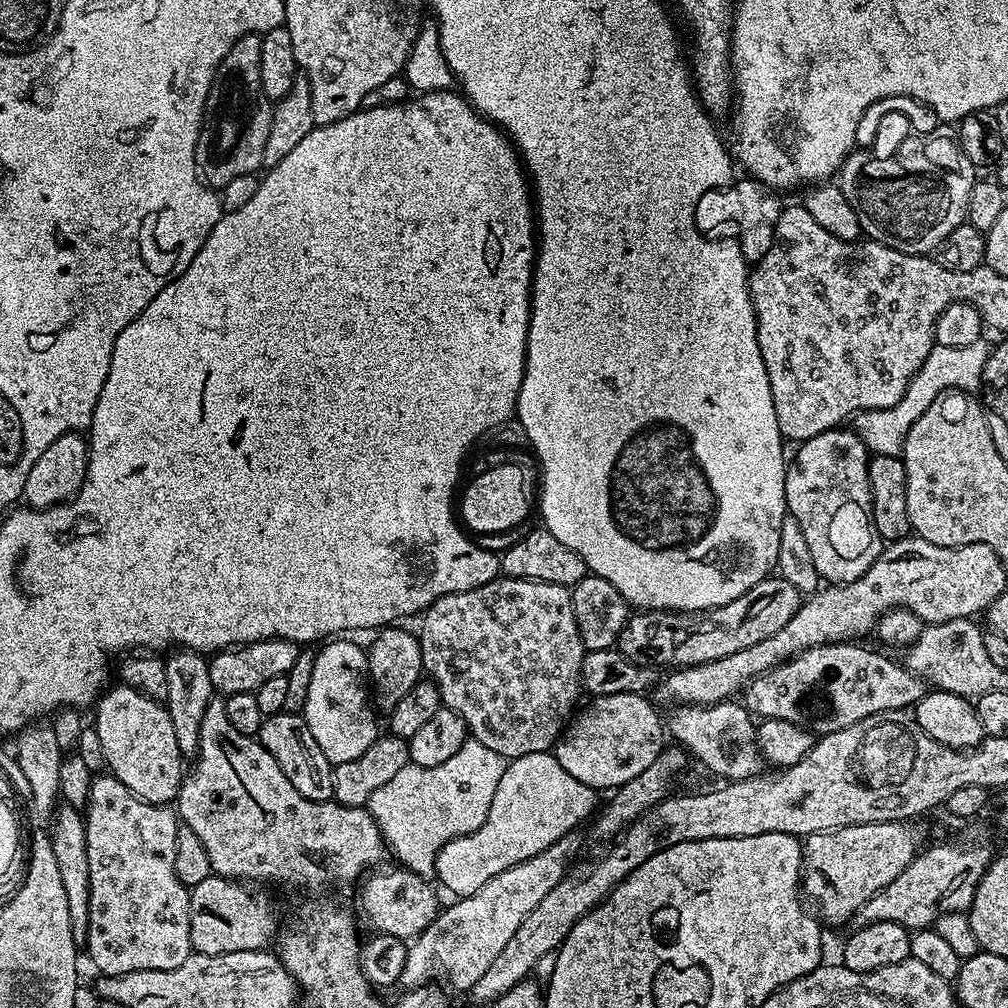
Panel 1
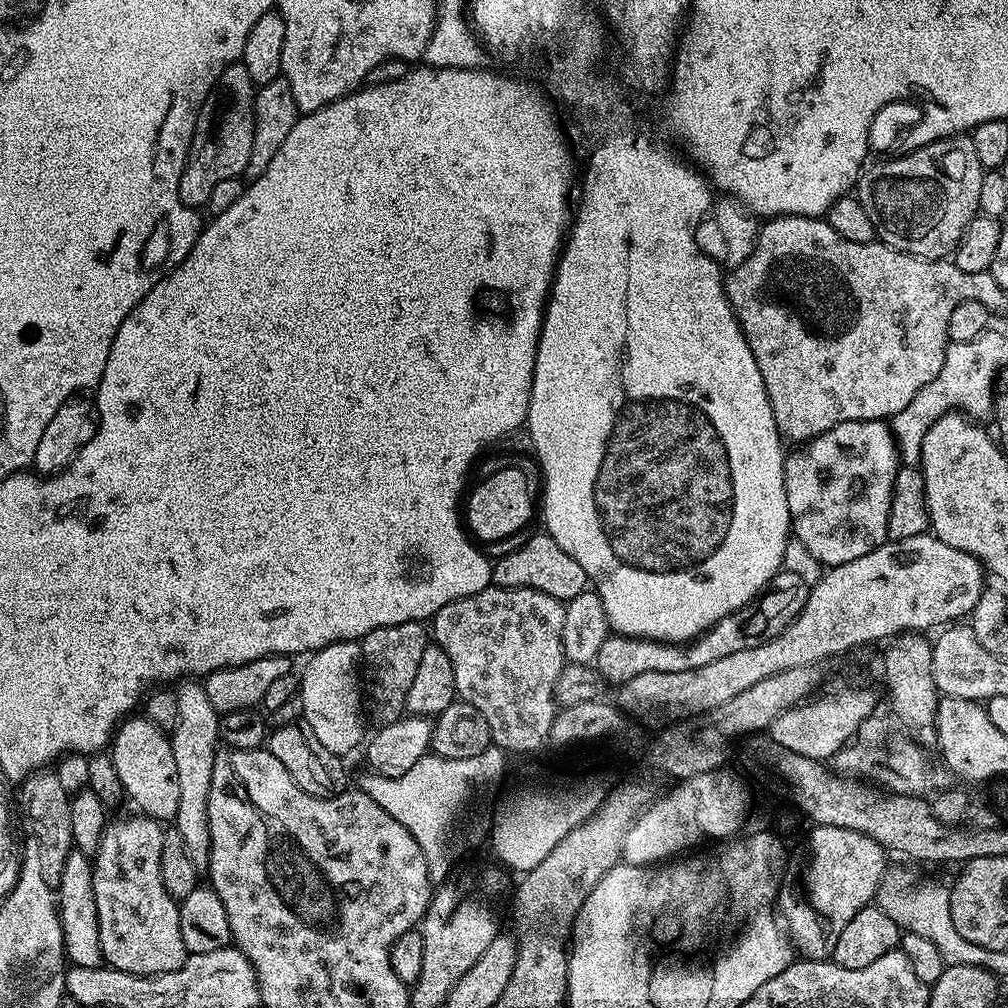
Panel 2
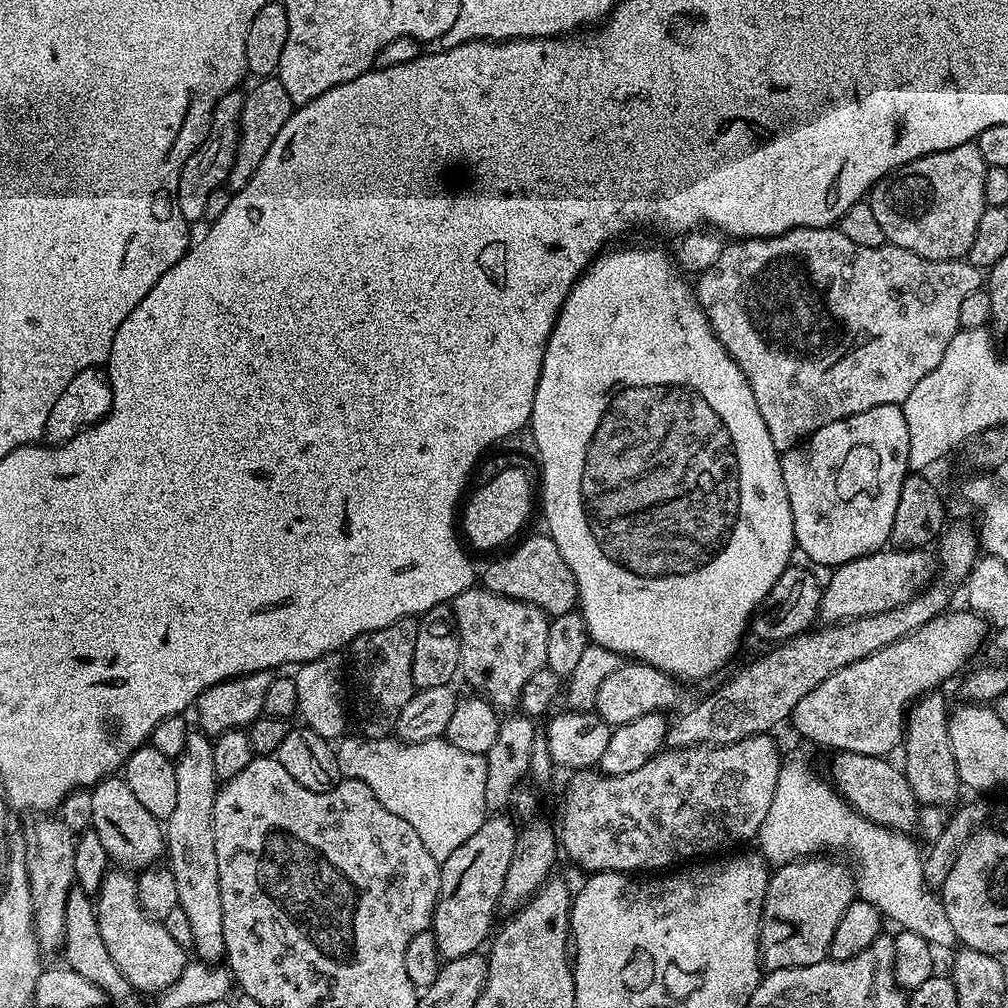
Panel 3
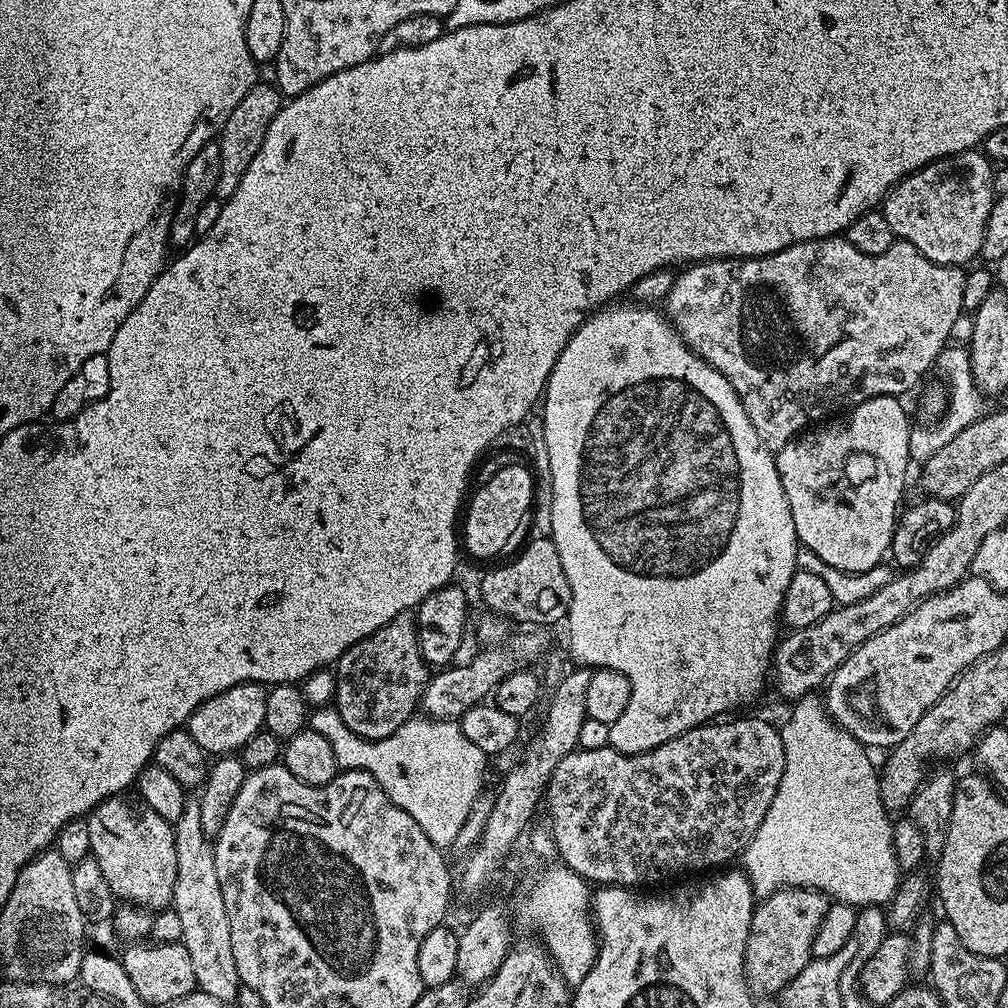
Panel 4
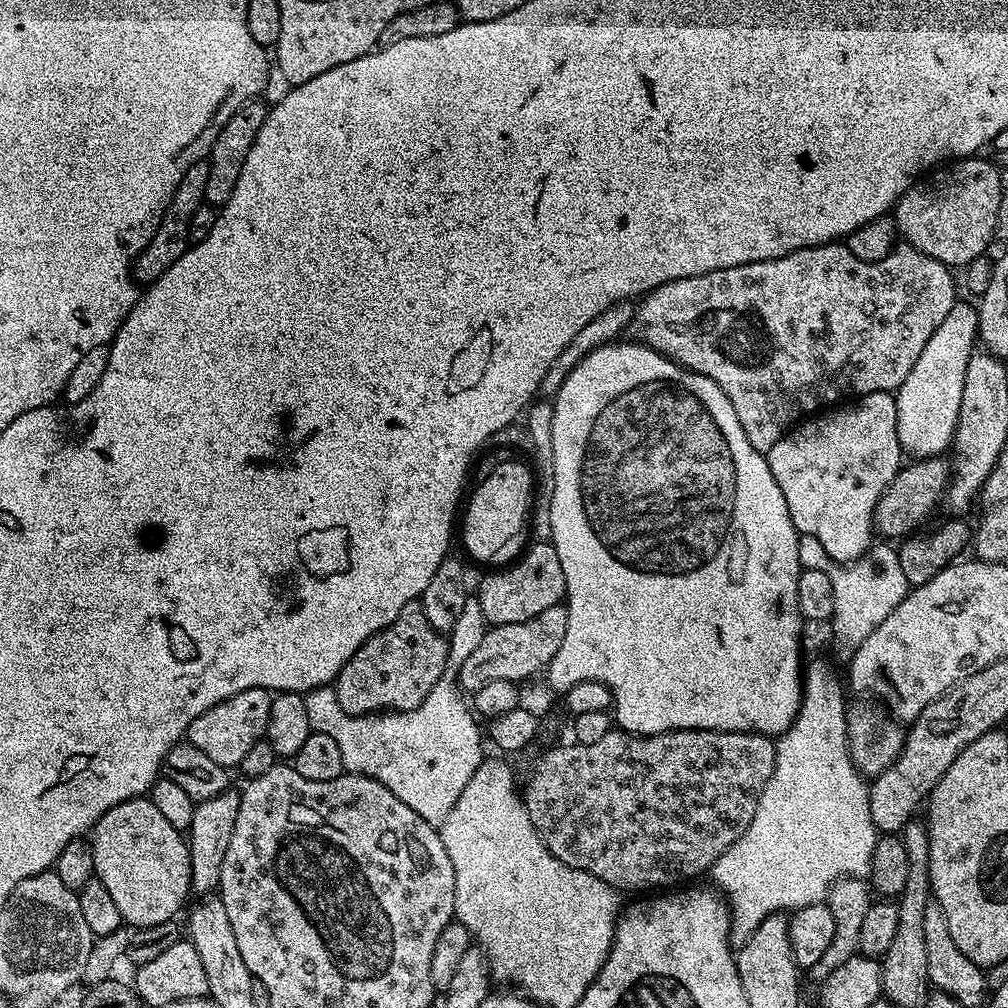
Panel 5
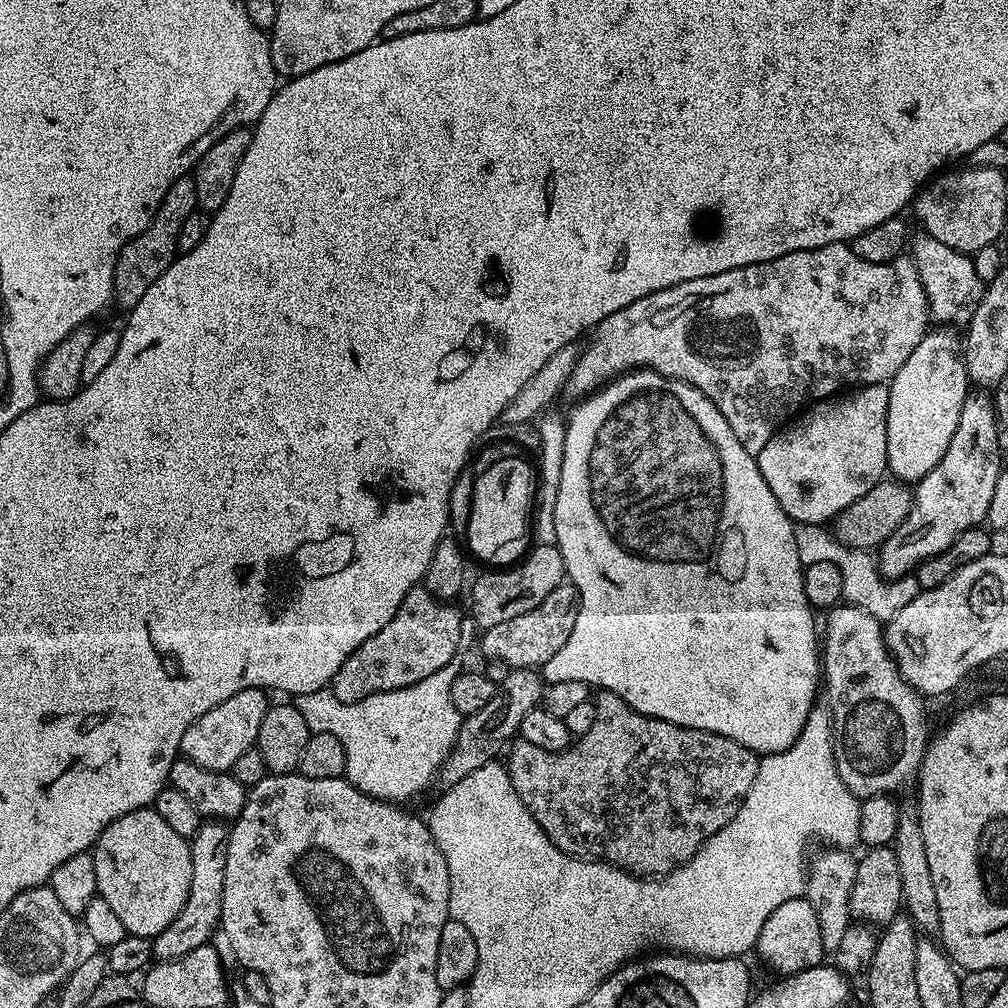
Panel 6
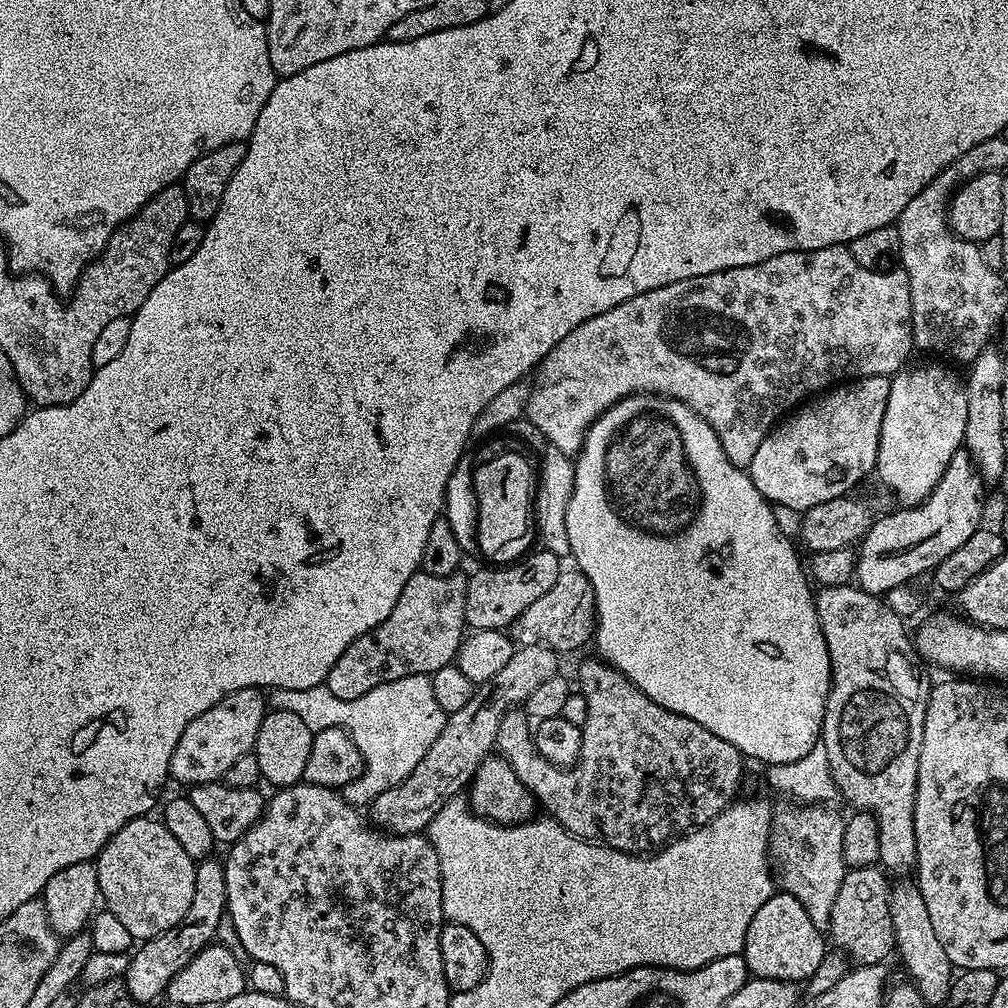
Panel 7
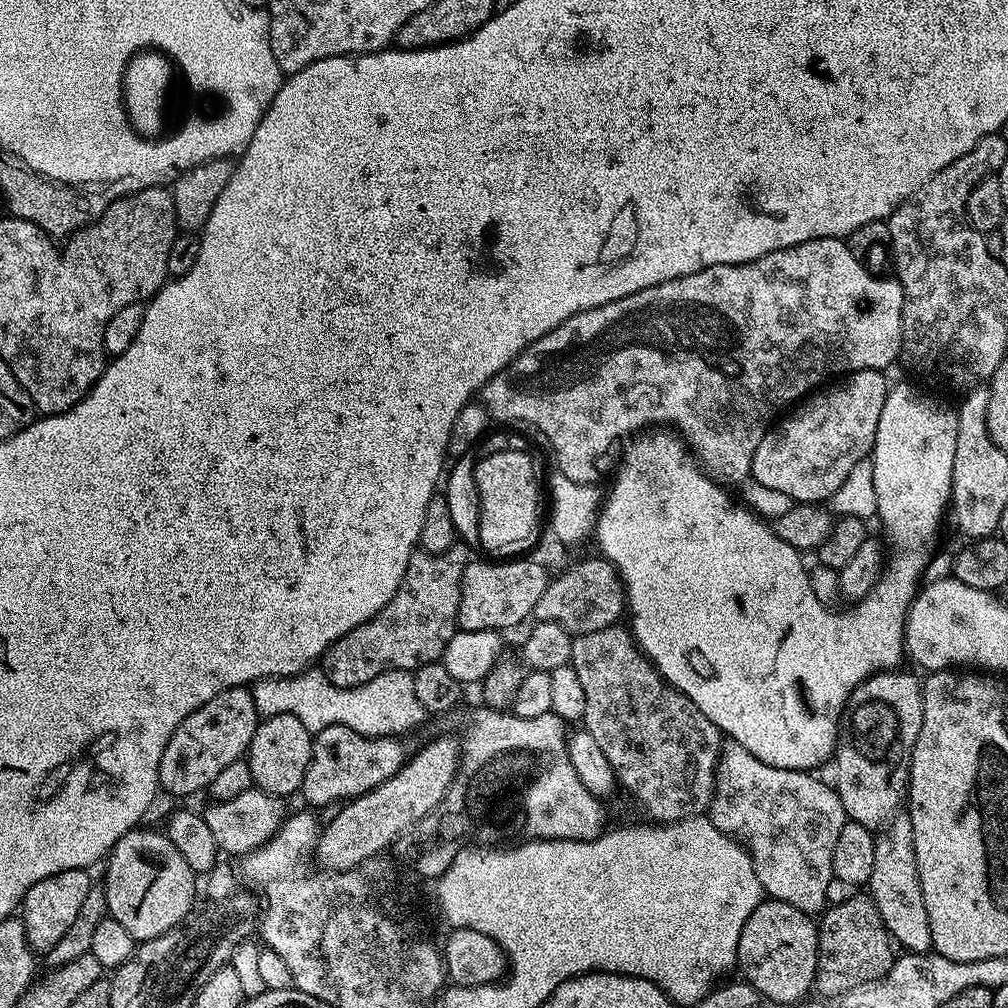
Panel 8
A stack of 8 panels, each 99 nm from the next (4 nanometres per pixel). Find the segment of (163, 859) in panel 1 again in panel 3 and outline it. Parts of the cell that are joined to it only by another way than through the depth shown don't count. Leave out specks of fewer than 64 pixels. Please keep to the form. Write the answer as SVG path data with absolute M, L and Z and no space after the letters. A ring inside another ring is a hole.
M109 870L102 882L98 893L99 899L108 900L104 905L96 908L98 918L98 930L102 930L102 942L106 942L106 950L110 950L110 958L114 958L114 966L122 970L126 982L137 993L152 992L158 994L166 990L182 974L182 970L190 963L189 953L170 934L166 934L163 923L145 912L136 901L136 876L128 870Z

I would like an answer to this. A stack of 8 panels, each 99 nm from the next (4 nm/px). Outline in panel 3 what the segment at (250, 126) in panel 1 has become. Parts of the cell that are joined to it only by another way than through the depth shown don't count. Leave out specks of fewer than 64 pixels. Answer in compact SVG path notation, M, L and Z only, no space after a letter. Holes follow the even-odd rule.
M237 90L228 92L216 103L216 108L212 112L212 125L202 142L202 146L198 146L194 150L194 154L190 154L190 158L186 158L186 162L180 167L180 173L176 179L174 189L174 199L180 206L182 218L186 221L203 221L204 211L206 210L206 198L210 198L213 190L225 187L228 183L230 166L234 164L236 143L240 137L238 125L244 98L245 93Z

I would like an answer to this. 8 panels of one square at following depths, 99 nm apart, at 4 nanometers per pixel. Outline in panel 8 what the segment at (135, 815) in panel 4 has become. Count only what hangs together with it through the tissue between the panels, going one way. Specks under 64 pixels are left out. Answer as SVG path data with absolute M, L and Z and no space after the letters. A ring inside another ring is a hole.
M136 826L123 833L120 841L113 844L110 855L107 857L106 865L108 869L104 872L102 887L104 897L108 903L108 916L111 919L122 922L126 930L137 942L169 935L188 916L188 911L192 908L192 903L196 900L196 880L197 873L186 866L186 861L182 859L182 854L178 854L174 842L163 831L151 832L148 828Z

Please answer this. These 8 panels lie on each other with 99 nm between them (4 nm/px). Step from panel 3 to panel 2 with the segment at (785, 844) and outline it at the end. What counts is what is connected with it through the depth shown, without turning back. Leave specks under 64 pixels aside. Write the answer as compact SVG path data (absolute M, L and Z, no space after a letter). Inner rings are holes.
M893 867L884 877L884 883L880 885L878 893L878 906L904 932L919 934L922 938L927 938L938 952L942 954L945 965L957 964L958 966L978 966L985 968L990 973L997 971L1002 960L1001 953L994 950L986 950L986 946L978 946L974 942L966 942L962 934L958 934L957 927L954 926L954 914L950 912L951 891L934 881L928 880L925 884L912 884L912 876L904 868Z

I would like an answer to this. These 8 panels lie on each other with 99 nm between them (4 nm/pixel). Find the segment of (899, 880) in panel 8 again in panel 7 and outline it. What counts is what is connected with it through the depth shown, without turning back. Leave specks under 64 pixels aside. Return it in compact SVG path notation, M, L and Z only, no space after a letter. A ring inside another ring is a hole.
M900 878L891 885L890 922L894 922L895 951L908 967L911 983L922 994L929 1006L943 1005L954 979L954 969L950 958L946 958L946 950L942 950L942 942L934 934L934 926L930 923L930 914L926 910L926 898L922 898L920 887L911 879Z

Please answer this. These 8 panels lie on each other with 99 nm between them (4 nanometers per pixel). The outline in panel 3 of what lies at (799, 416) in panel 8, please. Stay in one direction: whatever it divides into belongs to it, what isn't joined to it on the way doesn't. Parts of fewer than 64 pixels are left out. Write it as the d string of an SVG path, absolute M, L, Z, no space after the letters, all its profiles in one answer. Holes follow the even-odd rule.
M899 404L874 406L874 410L862 410L862 414L830 422L789 452L783 453L780 458L780 473L786 494L790 498L796 548L810 554L813 564L825 566L839 566L854 558L881 551L892 538L898 494L902 494L904 478L910 472L909 454L910 434L903 407Z

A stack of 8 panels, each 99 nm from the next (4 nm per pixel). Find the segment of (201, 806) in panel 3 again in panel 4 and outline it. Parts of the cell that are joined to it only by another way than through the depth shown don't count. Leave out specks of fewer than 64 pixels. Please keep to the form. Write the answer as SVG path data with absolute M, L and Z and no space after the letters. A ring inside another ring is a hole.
M190 802L182 810L182 818L172 829L174 834L174 850L178 853L178 878L174 886L171 907L182 922L182 938L180 943L190 950L190 962L194 966L194 978L197 989L219 1002L228 1005L233 1003L236 991L241 991L242 985L238 978L238 965L234 963L234 946L230 946L230 918L226 918L226 902L222 902L222 890L218 886L218 870L214 870L213 841L202 830L202 810L199 803Z

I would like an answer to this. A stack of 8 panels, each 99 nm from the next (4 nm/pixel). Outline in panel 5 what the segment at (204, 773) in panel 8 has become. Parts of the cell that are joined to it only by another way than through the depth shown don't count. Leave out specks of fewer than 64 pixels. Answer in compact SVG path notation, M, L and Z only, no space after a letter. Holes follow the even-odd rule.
M251 688L242 690L242 694L234 694L234 698L218 702L218 706L210 706L210 710L198 714L198 718L190 722L187 743L198 746L206 758L218 762L223 768L235 769L249 752L250 746L267 733L272 697L273 693L266 688Z

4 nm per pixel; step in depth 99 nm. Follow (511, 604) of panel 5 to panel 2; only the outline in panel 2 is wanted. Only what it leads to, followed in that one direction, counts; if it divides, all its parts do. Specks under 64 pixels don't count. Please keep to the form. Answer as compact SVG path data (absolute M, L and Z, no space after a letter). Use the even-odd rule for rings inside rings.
M547 534L532 536L525 544L517 546L513 552L508 552L492 566L492 584L497 588L533 588L542 590L542 594L550 594L562 601L570 601L582 594L590 584L586 570L554 542Z

